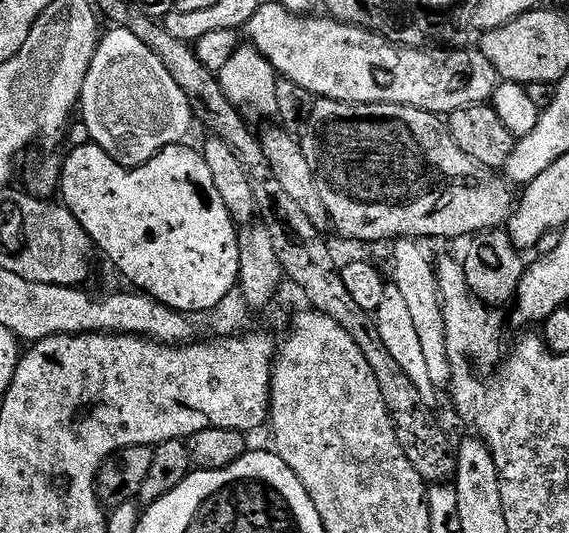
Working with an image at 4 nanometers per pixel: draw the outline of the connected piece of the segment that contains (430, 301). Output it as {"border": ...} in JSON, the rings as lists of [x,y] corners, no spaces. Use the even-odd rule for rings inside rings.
{"border":[[[398,239],[393,242],[394,248],[394,277],[393,284],[397,285],[400,295],[412,314],[412,320],[420,339],[424,360],[435,390],[442,391],[449,386],[452,367],[448,363],[448,343],[446,342],[446,320],[442,314],[442,299],[438,295],[438,278],[436,265],[421,249],[419,242],[414,239]]]}

